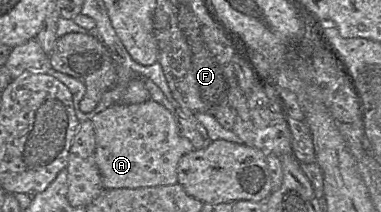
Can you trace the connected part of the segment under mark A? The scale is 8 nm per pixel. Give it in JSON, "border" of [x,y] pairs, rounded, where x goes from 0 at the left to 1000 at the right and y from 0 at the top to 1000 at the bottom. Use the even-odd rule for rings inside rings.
{"border":[[[402,472],[367,491],[299,491],[239,571],[252,670],[249,764],[273,892],[457,873],[472,750],[507,708],[501,670],[470,632],[449,528]]]}

